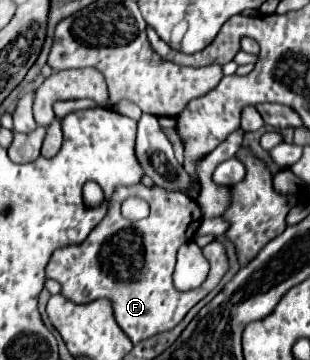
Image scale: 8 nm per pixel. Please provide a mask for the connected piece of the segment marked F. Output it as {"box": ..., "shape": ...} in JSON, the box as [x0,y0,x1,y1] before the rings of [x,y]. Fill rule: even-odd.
{"box":[47,184,229,344],"shape":[[[145,184],[117,186],[107,214],[109,216],[101,220],[101,224],[87,236],[83,244],[61,248],[51,256],[47,264],[47,278],[57,280],[63,286],[61,294],[71,302],[87,304],[99,298],[107,298],[111,302],[117,324],[133,344],[177,326],[185,314],[199,300],[203,300],[229,270],[225,246],[221,242],[209,244],[205,246],[205,256],[211,264],[211,270],[205,284],[189,292],[175,290],[171,274],[175,268],[177,250],[195,236],[201,224],[201,212],[193,210],[193,216],[185,216],[185,194],[165,192],[157,186],[147,188]],[[129,196],[141,196],[151,204],[151,214],[135,224],[121,216],[121,202]],[[133,230],[137,236],[141,236],[145,254],[133,254]]]}

